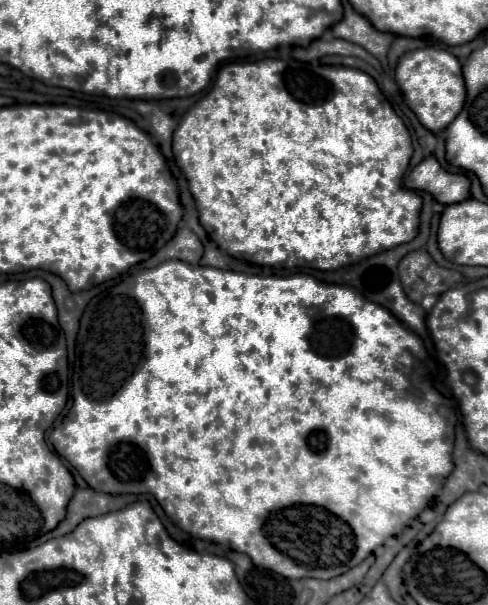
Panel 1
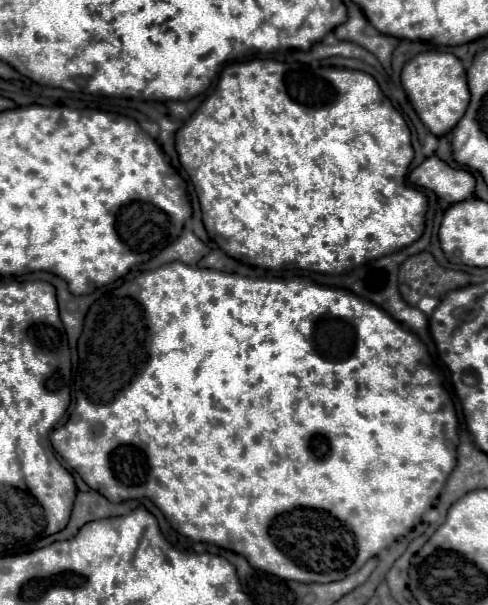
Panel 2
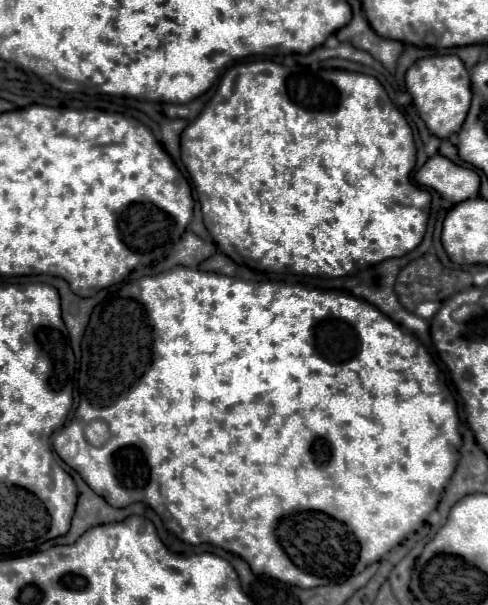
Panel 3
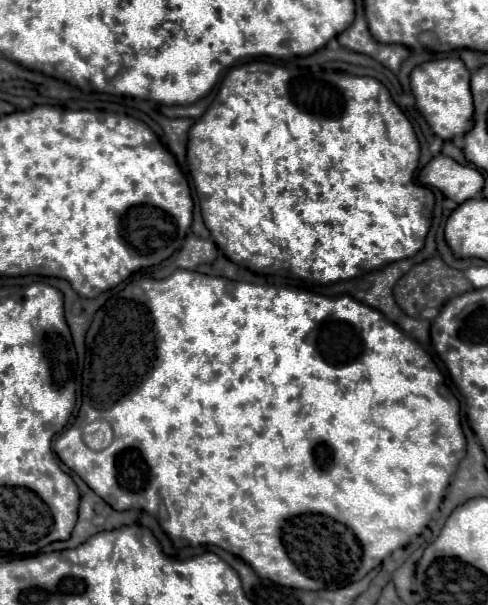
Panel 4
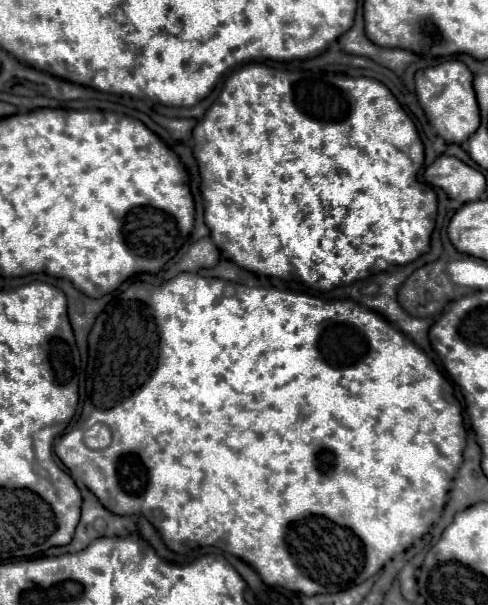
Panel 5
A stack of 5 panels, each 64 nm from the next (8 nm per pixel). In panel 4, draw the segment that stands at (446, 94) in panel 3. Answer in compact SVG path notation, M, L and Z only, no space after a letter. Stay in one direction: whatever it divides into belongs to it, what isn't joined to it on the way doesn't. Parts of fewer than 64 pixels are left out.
M442 58L430 60L416 66L410 72L410 88L416 98L416 106L426 118L428 126L442 140L452 140L454 136L462 136L472 128L472 92L470 92L470 72L466 70L460 58Z

